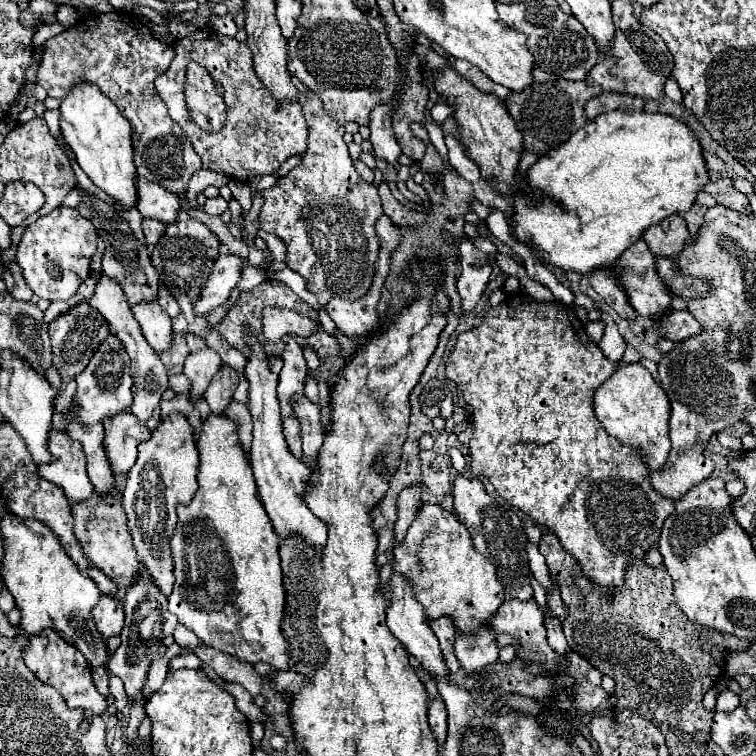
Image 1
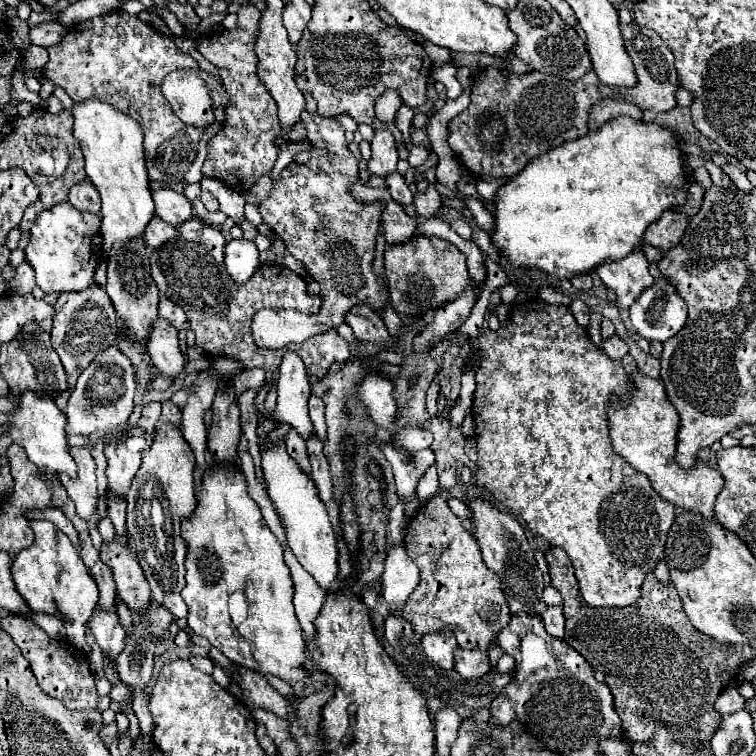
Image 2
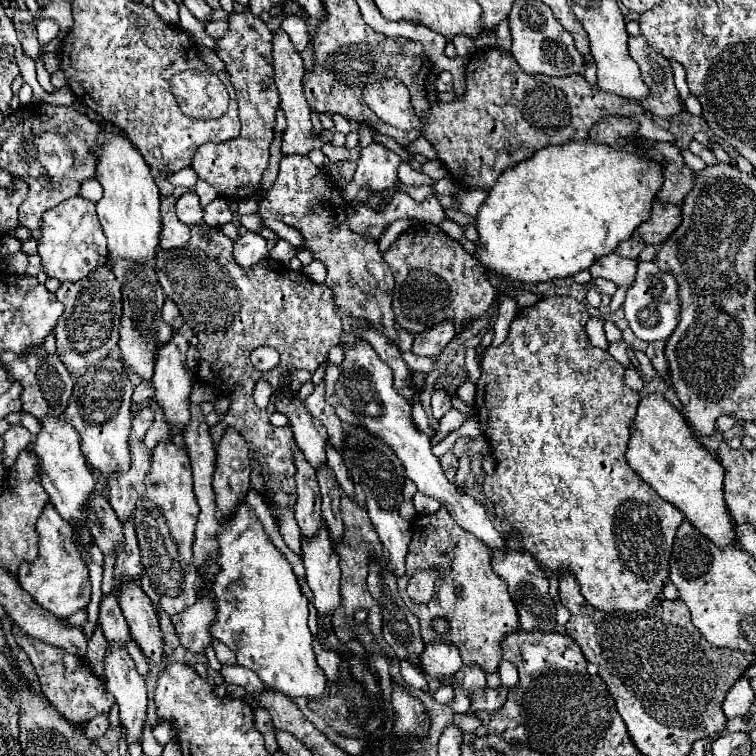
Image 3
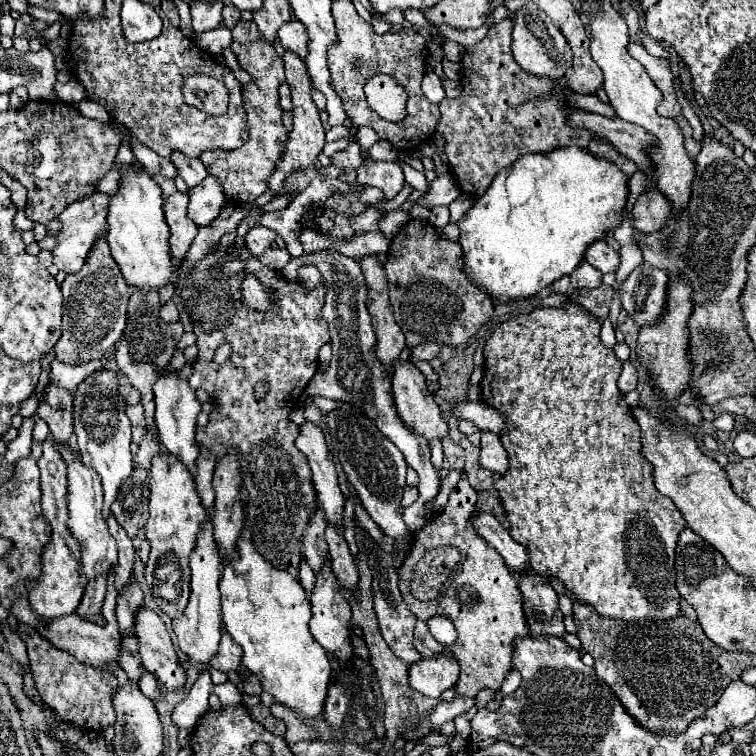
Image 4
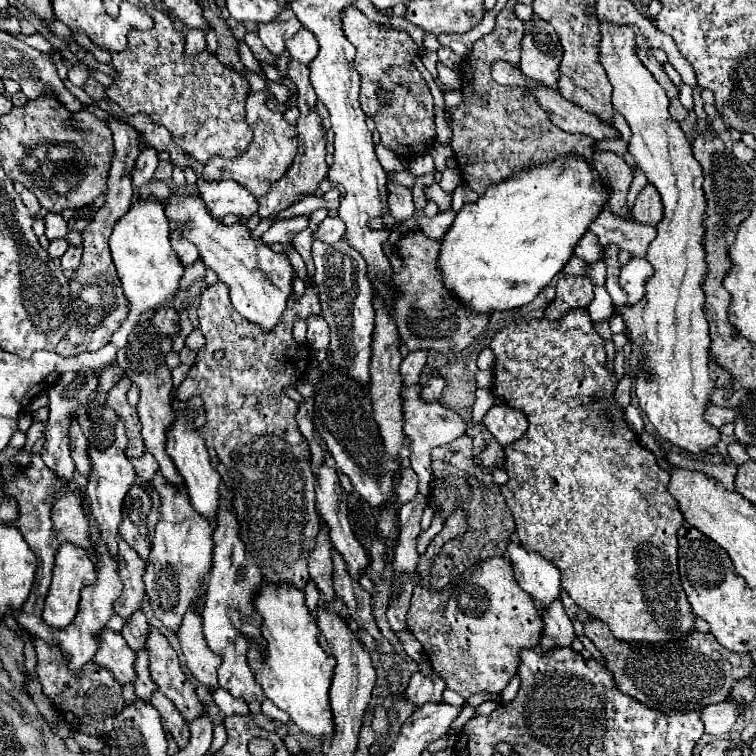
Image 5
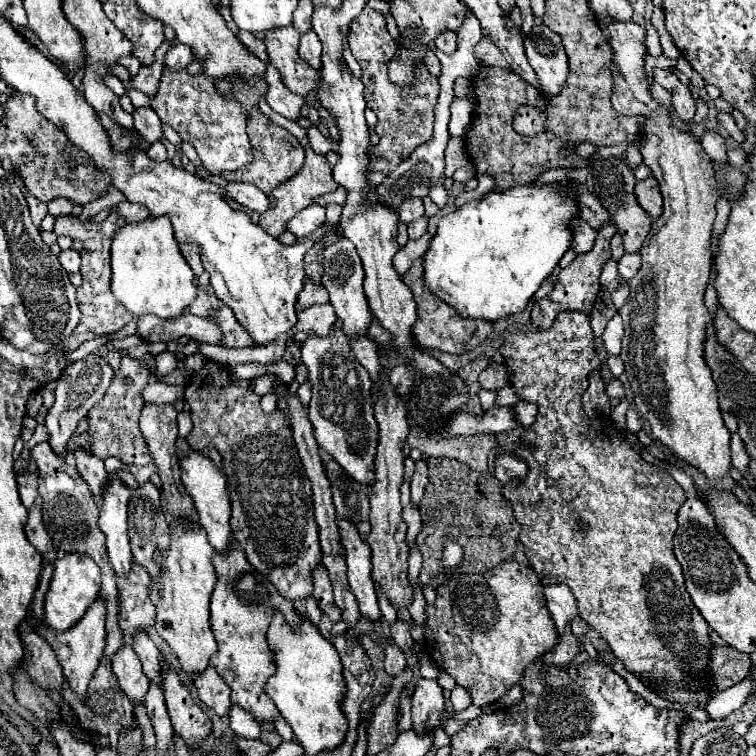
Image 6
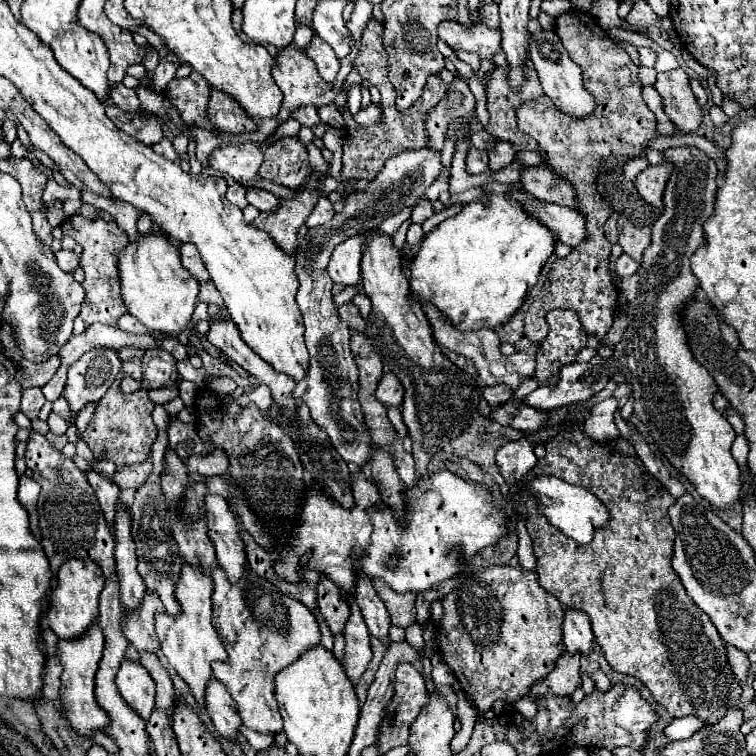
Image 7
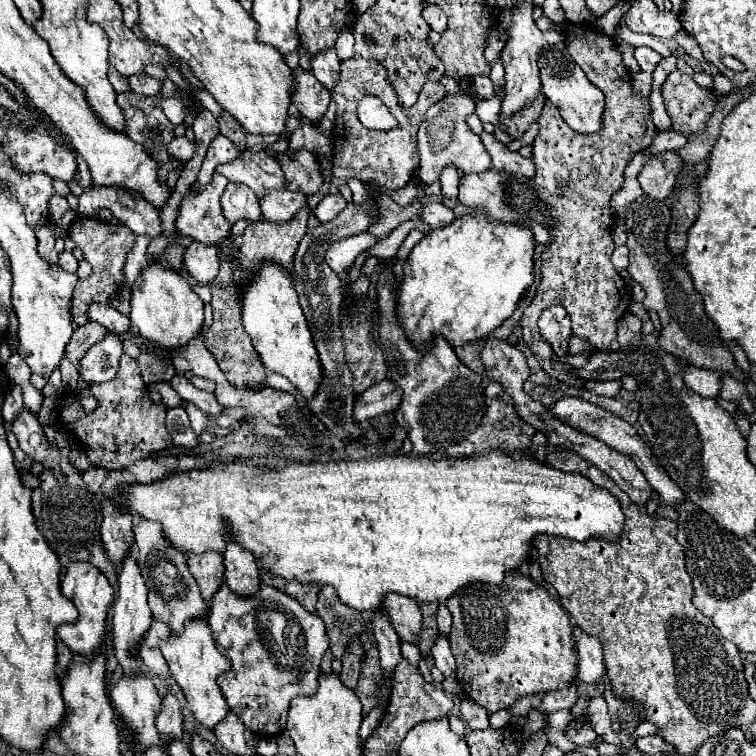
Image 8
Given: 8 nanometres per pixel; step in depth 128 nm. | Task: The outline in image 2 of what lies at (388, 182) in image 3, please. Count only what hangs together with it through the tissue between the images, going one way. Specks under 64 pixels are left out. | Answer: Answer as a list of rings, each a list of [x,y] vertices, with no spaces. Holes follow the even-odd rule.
[[[376,130],[372,144],[372,158],[368,162],[368,172],[386,176],[396,170],[398,164],[398,144],[390,130]]]

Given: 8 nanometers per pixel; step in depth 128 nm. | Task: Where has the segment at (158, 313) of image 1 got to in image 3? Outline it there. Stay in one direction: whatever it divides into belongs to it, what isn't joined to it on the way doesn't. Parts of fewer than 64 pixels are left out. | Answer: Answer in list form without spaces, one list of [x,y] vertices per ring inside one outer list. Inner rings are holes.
[[[174,334],[166,344],[162,344],[162,348],[158,348],[156,364],[154,364],[154,376],[152,376],[152,382],[156,388],[156,400],[164,408],[170,428],[178,428],[180,432],[184,430],[186,422],[190,420],[188,396],[192,390],[192,378],[189,377],[190,370],[186,364],[187,350],[188,340],[182,334]]]

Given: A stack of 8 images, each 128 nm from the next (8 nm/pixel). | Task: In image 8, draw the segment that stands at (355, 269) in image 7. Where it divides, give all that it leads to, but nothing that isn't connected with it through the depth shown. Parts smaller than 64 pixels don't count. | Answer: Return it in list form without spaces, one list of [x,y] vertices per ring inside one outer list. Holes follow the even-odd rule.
[[[364,232],[364,234],[358,234],[358,236],[350,236],[350,238],[342,238],[342,240],[338,240],[336,244],[330,246],[330,250],[326,252],[326,262],[336,274],[348,272],[354,266],[356,256],[360,252],[372,248],[376,242],[378,240],[370,232]]]

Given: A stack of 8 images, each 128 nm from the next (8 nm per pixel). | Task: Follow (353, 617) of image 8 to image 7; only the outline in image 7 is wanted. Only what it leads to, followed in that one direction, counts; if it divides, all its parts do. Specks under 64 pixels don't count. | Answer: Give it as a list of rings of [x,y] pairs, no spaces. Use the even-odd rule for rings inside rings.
[[[320,576],[318,580],[318,608],[324,616],[324,620],[328,622],[332,634],[340,634],[344,630],[344,624],[348,620],[348,604],[340,594],[340,588],[328,578],[328,576]]]

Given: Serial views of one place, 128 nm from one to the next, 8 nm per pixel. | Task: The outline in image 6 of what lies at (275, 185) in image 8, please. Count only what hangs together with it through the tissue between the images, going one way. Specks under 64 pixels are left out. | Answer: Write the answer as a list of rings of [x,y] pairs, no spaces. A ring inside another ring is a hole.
[[[164,66],[158,92],[150,98],[150,108],[164,124],[174,128],[184,142],[194,146],[202,166],[210,174],[220,176],[222,172],[250,164],[252,148],[246,134],[246,114],[236,100],[216,90],[214,78],[202,72],[188,74],[188,70],[170,70]]]

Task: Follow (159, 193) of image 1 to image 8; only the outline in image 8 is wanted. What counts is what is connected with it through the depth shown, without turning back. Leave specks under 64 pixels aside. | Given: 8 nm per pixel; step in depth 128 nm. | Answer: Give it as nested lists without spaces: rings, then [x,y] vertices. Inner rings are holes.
[[[274,190],[274,192],[266,192],[258,202],[260,202],[262,218],[270,222],[284,222],[290,220],[302,206],[306,206],[308,198],[302,192]]]

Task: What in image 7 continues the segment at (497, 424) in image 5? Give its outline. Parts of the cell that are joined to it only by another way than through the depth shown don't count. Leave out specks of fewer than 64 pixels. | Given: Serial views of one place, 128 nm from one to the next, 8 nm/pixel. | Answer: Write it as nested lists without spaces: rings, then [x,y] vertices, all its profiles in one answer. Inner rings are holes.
[[[692,146],[668,148],[664,150],[664,160],[672,164],[672,174],[664,190],[664,212],[652,226],[652,244],[644,250],[638,272],[624,278],[620,284],[620,292],[624,292],[624,298],[628,300],[628,328],[622,336],[622,342],[614,348],[610,360],[594,356],[587,363],[568,364],[566,368],[562,368],[558,386],[538,386],[532,394],[524,398],[524,402],[540,412],[550,412],[572,402],[584,402],[604,389],[616,368],[622,370],[634,390],[634,414],[648,426],[648,432],[656,446],[660,446],[670,464],[696,486],[698,494],[704,500],[722,508],[740,500],[740,468],[730,454],[730,446],[736,434],[730,422],[712,406],[712,398],[718,392],[718,386],[710,372],[694,360],[686,340],[686,330],[682,326],[682,310],[688,306],[686,302],[690,302],[698,290],[698,278],[690,270],[690,256],[706,244],[702,224],[714,214],[718,166],[702,150]]]

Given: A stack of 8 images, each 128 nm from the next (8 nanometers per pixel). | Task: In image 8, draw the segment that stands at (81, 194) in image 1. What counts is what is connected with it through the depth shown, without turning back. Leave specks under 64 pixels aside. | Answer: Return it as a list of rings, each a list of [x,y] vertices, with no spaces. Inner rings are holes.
[[[174,138],[168,144],[170,156],[174,156],[178,160],[190,160],[192,154],[194,154],[194,150],[196,150],[196,142],[190,142],[188,138]]]

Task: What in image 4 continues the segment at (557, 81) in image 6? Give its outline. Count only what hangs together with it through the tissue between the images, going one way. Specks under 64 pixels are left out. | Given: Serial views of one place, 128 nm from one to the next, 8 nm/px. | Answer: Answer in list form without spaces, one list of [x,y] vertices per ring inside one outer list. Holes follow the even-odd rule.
[[[534,2],[524,4],[514,16],[512,54],[524,72],[530,72],[536,76],[562,78],[566,74],[566,70],[572,66],[572,50],[570,50],[564,34],[552,24],[552,20],[546,16],[546,12],[540,10]]]

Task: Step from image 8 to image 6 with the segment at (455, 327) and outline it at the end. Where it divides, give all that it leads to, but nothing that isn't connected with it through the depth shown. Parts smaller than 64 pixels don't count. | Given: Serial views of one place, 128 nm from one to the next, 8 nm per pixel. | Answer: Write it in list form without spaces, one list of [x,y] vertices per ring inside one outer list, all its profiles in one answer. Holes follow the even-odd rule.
[[[566,180],[540,186],[514,186],[502,192],[492,190],[482,200],[466,202],[454,214],[448,214],[438,222],[438,232],[424,254],[426,286],[466,318],[494,322],[508,314],[522,312],[572,244],[570,222],[578,218],[578,202],[574,202],[574,196],[574,182]]]

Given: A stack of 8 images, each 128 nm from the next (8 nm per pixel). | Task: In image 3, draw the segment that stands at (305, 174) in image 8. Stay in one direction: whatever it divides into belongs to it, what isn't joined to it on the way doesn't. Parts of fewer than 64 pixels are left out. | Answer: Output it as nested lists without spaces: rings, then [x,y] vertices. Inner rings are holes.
[[[244,10],[240,14],[230,14],[228,22],[230,22],[230,28],[220,40],[216,40],[214,50],[218,58],[224,62],[230,82],[236,88],[238,106],[242,114],[246,114],[242,116],[246,122],[236,138],[224,144],[210,144],[210,146],[198,148],[192,160],[192,168],[202,180],[214,186],[220,196],[242,200],[258,192],[260,176],[268,166],[268,160],[270,160],[268,146],[274,138],[276,110],[280,106],[280,100],[278,100],[278,90],[274,88],[274,76],[272,76],[272,64],[270,64],[272,32],[250,10]]]

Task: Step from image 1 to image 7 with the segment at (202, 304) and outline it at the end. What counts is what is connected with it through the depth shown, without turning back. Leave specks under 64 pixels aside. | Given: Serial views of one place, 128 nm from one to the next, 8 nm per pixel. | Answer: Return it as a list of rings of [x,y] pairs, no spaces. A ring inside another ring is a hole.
[[[322,196],[320,200],[318,200],[318,204],[314,206],[314,210],[310,212],[310,216],[306,218],[306,226],[308,228],[314,228],[314,226],[320,226],[320,224],[326,224],[328,220],[332,220],[332,216],[334,216],[334,208],[332,208],[332,202],[326,198],[326,196]]]

